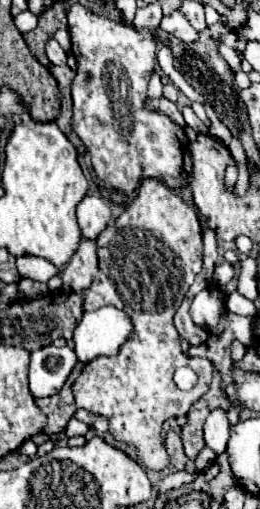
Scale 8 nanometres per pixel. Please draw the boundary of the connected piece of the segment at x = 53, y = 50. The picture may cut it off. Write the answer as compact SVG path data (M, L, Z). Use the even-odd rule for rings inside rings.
M49 40L47 42L47 58L53 62L53 64L59 64L59 66L63 66L63 64L67 64L67 54L65 54L65 50L57 44L57 40Z

